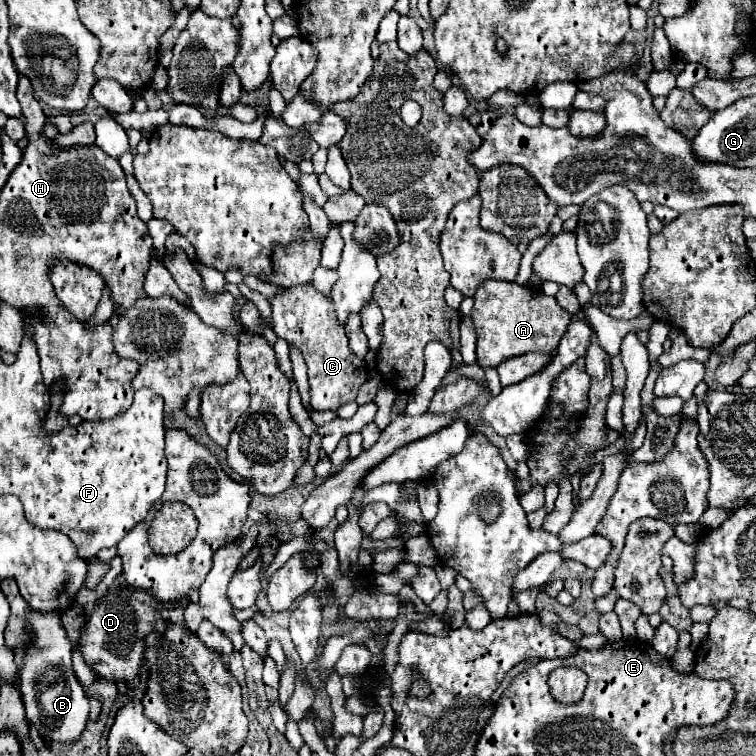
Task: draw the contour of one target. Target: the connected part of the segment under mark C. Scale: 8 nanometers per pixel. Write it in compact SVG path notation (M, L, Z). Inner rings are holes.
M312 283L296 285L294 289L284 289L270 299L272 307L272 329L288 345L296 347L308 367L310 383L310 405L314 411L336 411L340 405L346 405L356 399L358 389L366 381L364 361L354 357L348 347L348 337L338 325L332 299L314 289Z

